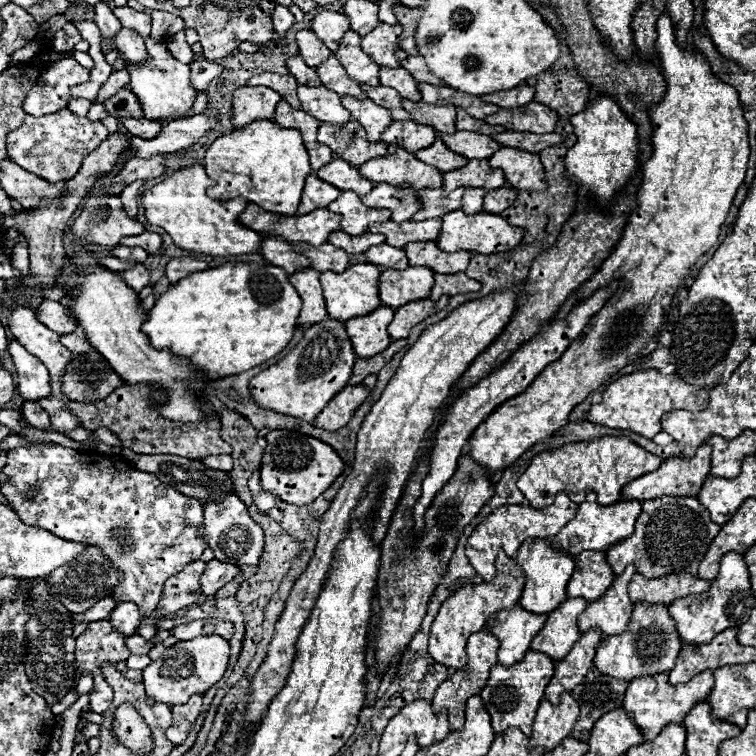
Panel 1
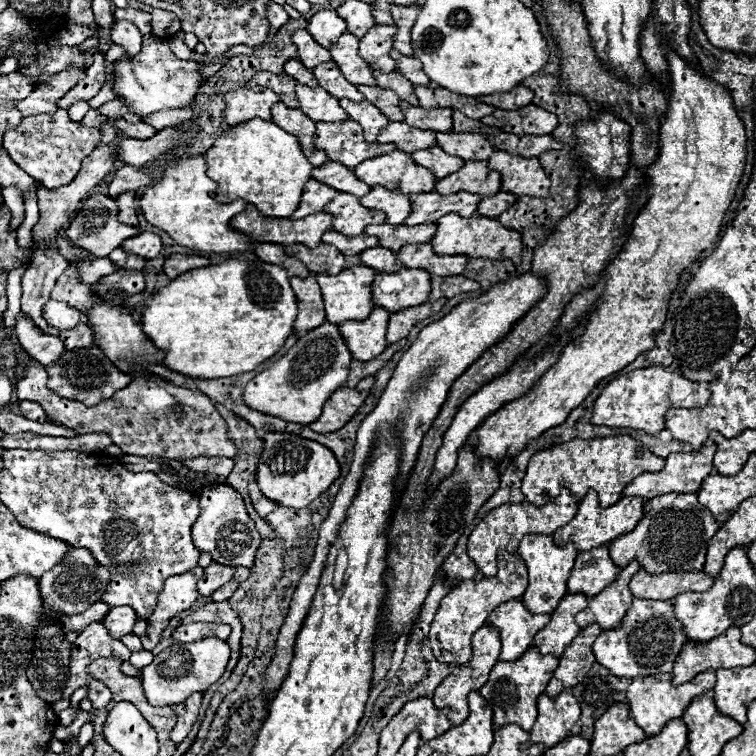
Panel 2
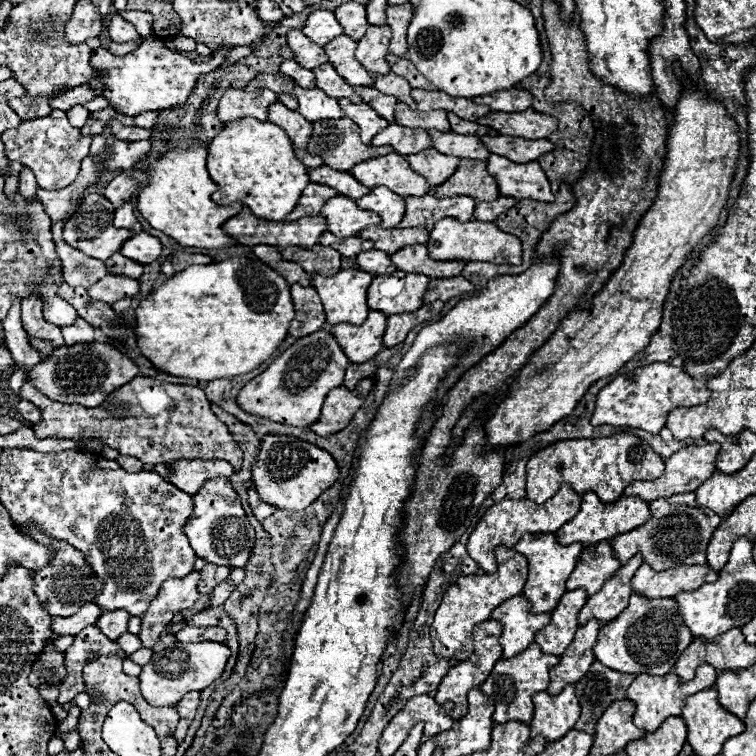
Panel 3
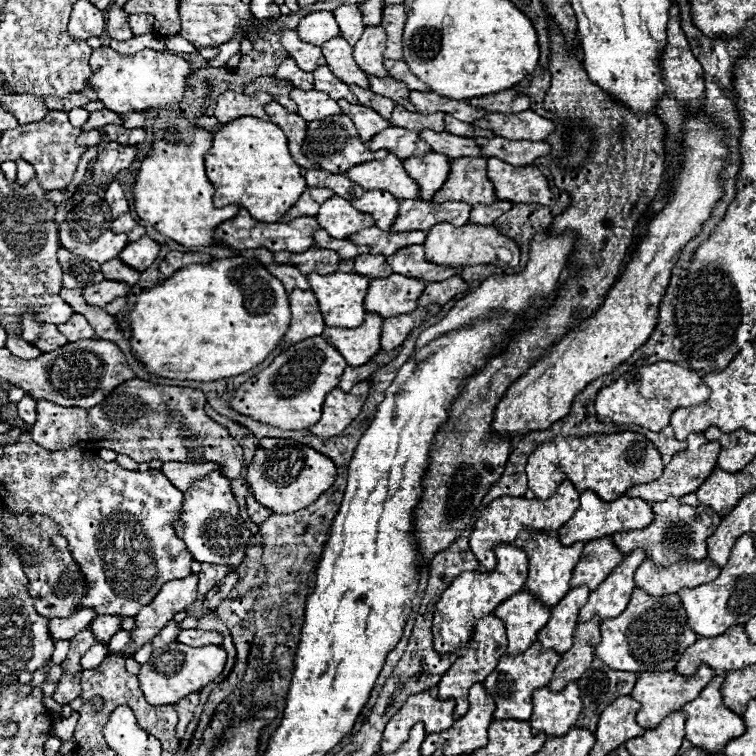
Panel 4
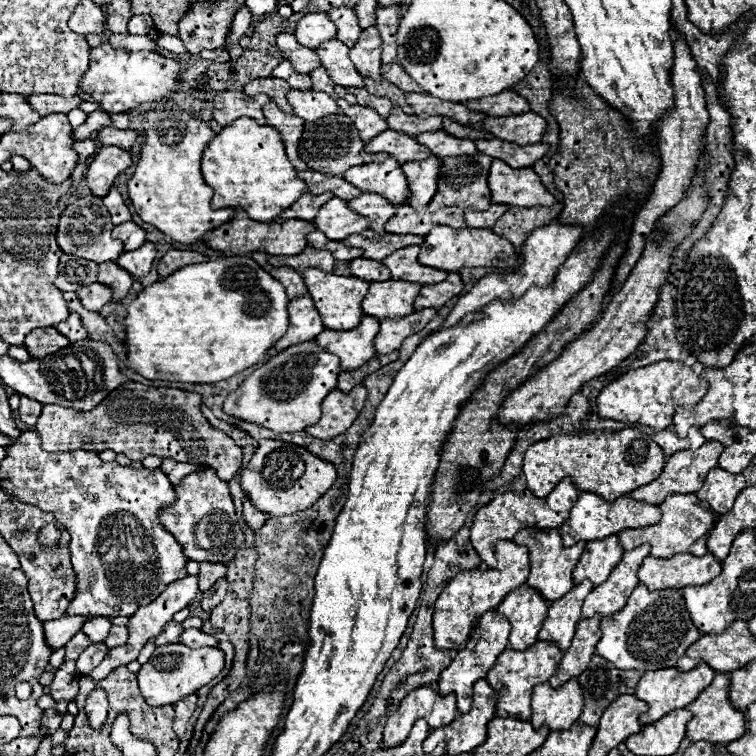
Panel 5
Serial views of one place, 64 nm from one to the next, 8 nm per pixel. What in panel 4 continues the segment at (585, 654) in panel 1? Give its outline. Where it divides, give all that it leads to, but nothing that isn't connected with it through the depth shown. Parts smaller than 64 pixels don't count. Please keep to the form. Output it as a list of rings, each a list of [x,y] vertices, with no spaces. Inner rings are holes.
[[[588,620],[578,624],[574,632],[574,644],[568,652],[562,654],[562,660],[548,684],[552,692],[560,692],[568,682],[578,680],[590,668],[594,648],[600,642],[600,622],[602,620]]]

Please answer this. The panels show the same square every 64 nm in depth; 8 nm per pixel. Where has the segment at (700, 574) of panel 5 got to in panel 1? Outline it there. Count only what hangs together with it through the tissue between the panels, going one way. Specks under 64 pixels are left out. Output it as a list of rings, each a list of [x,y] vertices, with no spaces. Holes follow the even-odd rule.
[[[634,574],[632,582],[628,584],[628,594],[632,602],[652,602],[652,604],[672,604],[672,600],[688,596],[688,594],[702,594],[710,588],[710,582],[698,578],[694,574],[666,574],[662,578],[644,578],[642,574]]]

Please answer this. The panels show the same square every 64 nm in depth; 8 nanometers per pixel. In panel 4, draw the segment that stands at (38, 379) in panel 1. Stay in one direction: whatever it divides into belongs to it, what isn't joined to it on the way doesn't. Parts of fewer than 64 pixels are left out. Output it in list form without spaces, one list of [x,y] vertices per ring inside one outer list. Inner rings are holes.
[[[128,380],[112,390],[104,398],[104,402],[96,404],[94,408],[82,410],[82,408],[62,408],[58,404],[52,404],[48,400],[36,400],[38,402],[38,420],[32,426],[30,434],[46,450],[68,450],[72,446],[92,446],[92,448],[110,448],[116,454],[126,454],[132,460],[148,462],[152,458],[158,458],[162,462],[174,460],[174,462],[214,462],[220,468],[222,476],[226,478],[238,478],[242,470],[242,448],[228,436],[228,430],[214,420],[210,420],[204,412],[206,396],[200,390],[190,388],[178,388],[178,386],[158,386],[144,380]]]

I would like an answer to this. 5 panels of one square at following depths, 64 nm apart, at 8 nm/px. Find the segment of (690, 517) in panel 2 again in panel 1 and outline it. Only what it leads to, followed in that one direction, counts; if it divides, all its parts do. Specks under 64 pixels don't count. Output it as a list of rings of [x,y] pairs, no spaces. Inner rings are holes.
[[[660,496],[642,502],[642,514],[636,530],[626,540],[614,544],[606,556],[616,576],[628,564],[636,564],[636,572],[646,578],[660,578],[664,574],[696,574],[708,552],[708,544],[720,532],[720,526],[710,520],[710,512],[694,496]]]

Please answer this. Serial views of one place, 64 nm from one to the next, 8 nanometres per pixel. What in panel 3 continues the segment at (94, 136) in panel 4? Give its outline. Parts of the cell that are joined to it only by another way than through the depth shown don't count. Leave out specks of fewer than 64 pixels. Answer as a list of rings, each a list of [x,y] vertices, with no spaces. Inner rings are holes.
[[[88,118],[88,122],[86,122],[86,126],[82,128],[82,136],[100,136],[102,132],[104,132],[104,128],[106,128],[106,124],[102,124],[102,122],[96,122],[96,120],[92,120],[92,118]]]

